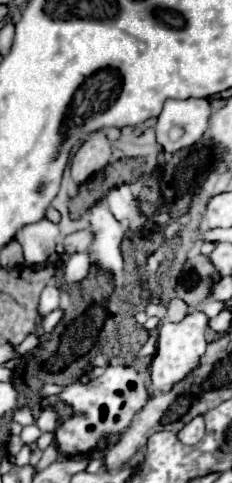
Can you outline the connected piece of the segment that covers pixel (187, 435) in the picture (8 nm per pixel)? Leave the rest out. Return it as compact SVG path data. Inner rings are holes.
M196 418L196 420L188 422L184 426L184 430L178 432L178 438L184 444L196 444L196 442L200 442L202 436L204 436L204 422L202 422L202 418Z

